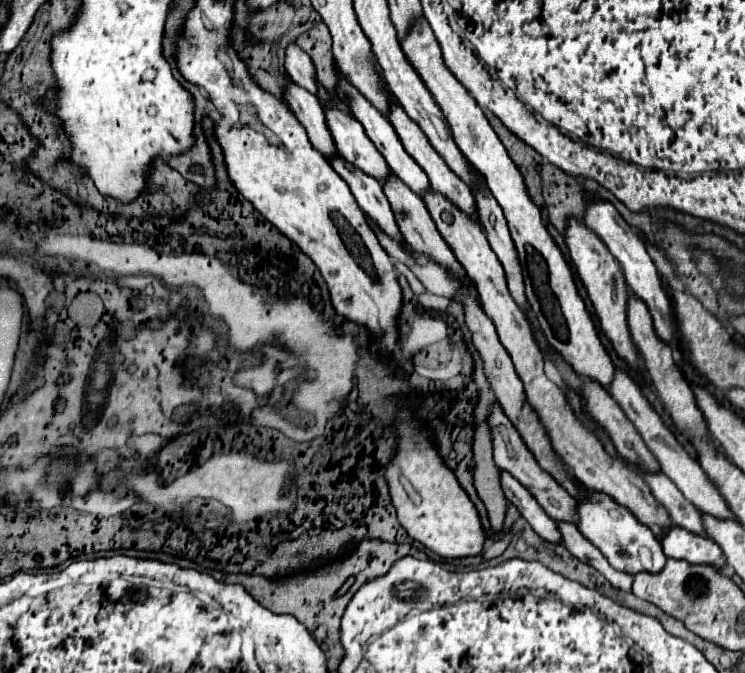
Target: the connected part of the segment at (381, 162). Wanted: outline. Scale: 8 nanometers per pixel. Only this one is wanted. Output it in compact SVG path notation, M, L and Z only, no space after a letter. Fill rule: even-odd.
M331 106L325 110L325 114L327 124L331 124L331 134L335 134L335 144L339 146L343 158L361 172L365 172L367 176L385 184L391 176L391 168L365 134L361 122Z

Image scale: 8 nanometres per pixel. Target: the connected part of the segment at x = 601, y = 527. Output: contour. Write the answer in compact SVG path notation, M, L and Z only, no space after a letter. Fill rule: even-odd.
M581 486L585 490L585 496L581 498L581 502L577 500L577 528L581 530L581 534L591 540L601 554L609 560L609 564L615 570L627 572L627 574L637 574L637 572L659 572L665 566L667 556L663 554L659 542L655 540L655 534L643 526L635 514L631 514L631 510L627 510L625 506L619 506L611 496L595 492L595 490L587 490L585 486ZM643 550L651 552L651 562L643 562L641 554Z

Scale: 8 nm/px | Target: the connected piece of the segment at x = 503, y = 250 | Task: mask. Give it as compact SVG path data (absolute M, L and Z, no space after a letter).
M487 188L475 190L473 196L475 196L475 202L477 202L479 222L485 230L485 234L487 234L487 240L489 240L493 252L497 254L499 262L505 268L509 292L511 292L513 300L517 302L517 306L521 310L529 312L531 306L529 306L527 296L525 296L525 282L523 282L523 272L521 272L521 264L519 264L519 254L517 254L517 248L511 240L503 210L495 202L495 198L491 198Z

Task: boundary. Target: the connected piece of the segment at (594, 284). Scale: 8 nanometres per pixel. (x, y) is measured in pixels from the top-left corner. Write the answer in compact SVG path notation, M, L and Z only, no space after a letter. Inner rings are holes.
M571 218L569 224L567 224L565 242L567 242L567 248L569 248L571 260L577 268L577 274L579 274L581 282L585 284L585 288L589 292L589 298L595 306L595 312L599 316L599 322L601 322L601 328L603 328L605 336L613 342L613 348L617 350L619 358L627 360L627 364L631 368L639 368L639 354L637 354L637 350L631 342L629 328L627 328L627 318L625 318L625 304L627 304L629 290L627 290L621 268L617 266L611 252L603 246L603 242L599 242L599 236L585 230L585 226L575 218Z

